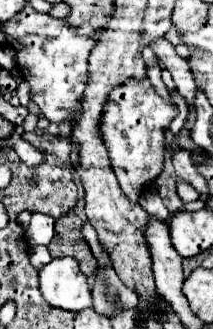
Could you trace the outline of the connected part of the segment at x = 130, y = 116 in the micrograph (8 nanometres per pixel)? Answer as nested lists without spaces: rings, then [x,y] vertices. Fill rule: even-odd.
[[[148,77],[140,81],[124,81],[106,99],[104,111],[100,115],[100,135],[104,139],[104,145],[108,147],[112,171],[120,183],[120,189],[132,203],[136,203],[142,189],[162,173],[166,153],[164,133],[170,129],[170,121],[176,115],[176,107],[158,97]]]

